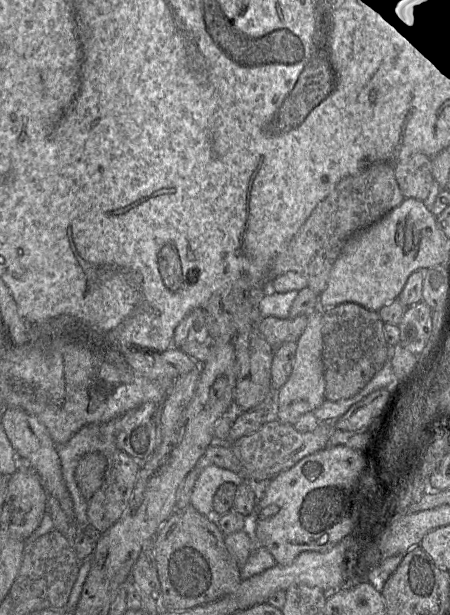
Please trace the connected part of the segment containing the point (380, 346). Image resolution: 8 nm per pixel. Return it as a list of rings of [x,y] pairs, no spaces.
[[[353,302],[323,310],[323,363],[327,400],[339,401],[352,397],[383,367],[389,350],[384,324],[378,312]]]

